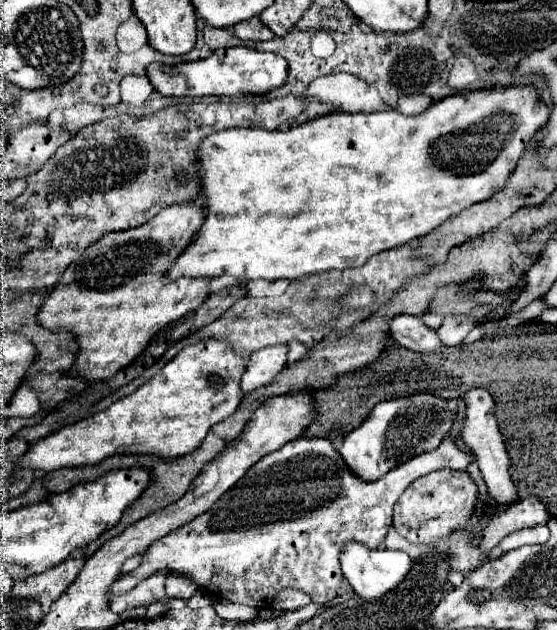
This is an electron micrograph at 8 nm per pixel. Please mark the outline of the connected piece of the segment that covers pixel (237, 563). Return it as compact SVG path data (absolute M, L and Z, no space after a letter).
M452 436L442 440L438 450L430 450L430 454L420 454L406 462L406 466L398 466L398 470L390 470L384 478L376 482L364 482L356 478L348 466L342 462L340 454L332 446L328 438L296 438L282 446L278 452L264 456L256 462L238 482L226 492L210 510L196 516L192 522L180 526L178 530L156 540L142 556L142 562L130 574L122 574L110 588L108 596L128 594L136 584L152 576L154 572L174 572L178 576L188 578L196 584L198 590L226 598L230 602L246 604L252 608L270 608L276 594L284 588L302 590L312 596L316 602L336 602L338 588L342 582L342 570L338 554L342 546L350 540L364 542L368 548L380 548L390 526L392 526L392 508L400 494L418 478L426 476L440 468L466 470L472 462L472 454L460 450Z

